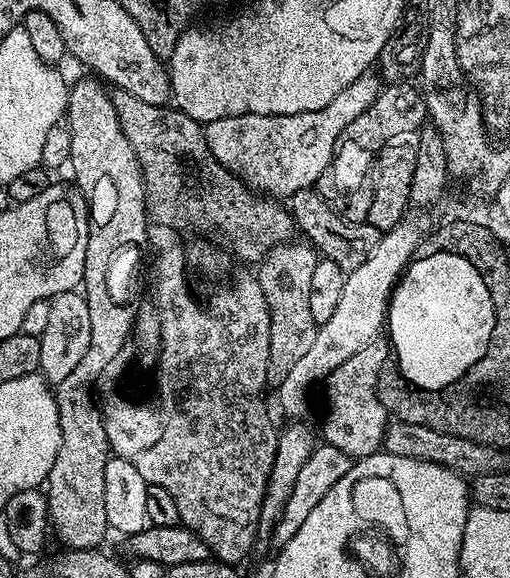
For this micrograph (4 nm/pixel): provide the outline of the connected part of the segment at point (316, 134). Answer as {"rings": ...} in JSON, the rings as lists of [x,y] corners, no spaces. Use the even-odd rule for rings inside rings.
{"rings":[[[368,71],[320,111],[300,115],[245,113],[205,122],[206,142],[211,155],[245,185],[270,199],[289,199],[296,191],[317,186],[320,175],[334,159],[348,123],[364,115],[383,88],[383,78]]]}

